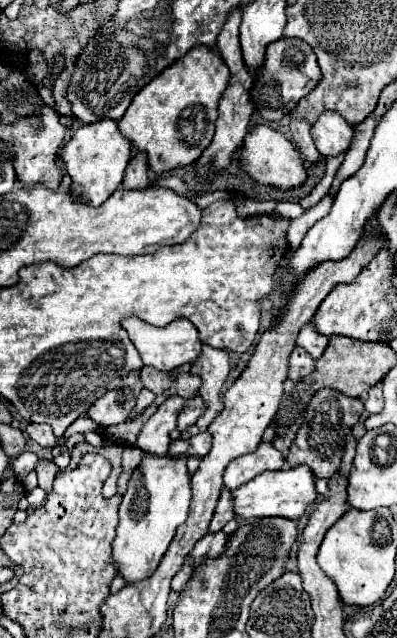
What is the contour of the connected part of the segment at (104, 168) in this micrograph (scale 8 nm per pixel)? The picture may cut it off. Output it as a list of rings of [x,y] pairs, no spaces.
[[[100,121],[94,125],[82,125],[74,131],[74,137],[62,147],[60,161],[70,175],[70,193],[76,201],[84,201],[92,207],[100,207],[122,183],[124,169],[132,157],[132,143],[122,137],[116,121]]]

